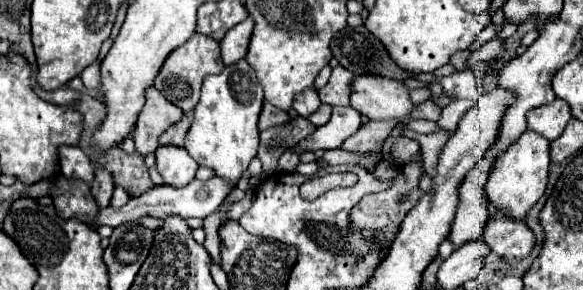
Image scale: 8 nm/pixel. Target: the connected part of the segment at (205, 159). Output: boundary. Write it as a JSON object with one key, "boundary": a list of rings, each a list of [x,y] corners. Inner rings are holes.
{"boundary":[[[246,59],[226,65],[218,75],[208,75],[202,85],[202,97],[194,109],[184,149],[198,165],[210,167],[216,177],[238,185],[258,151],[258,115],[262,111],[262,103],[262,85]]]}

